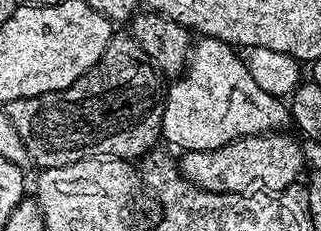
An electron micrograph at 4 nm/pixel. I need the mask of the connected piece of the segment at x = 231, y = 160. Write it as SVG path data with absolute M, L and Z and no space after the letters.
M286 131L266 132L263 136L246 136L240 140L231 140L217 150L183 152L177 160L179 170L185 179L193 182L193 186L201 190L228 192L242 196L249 196L256 192L283 194L286 193L286 188L303 172L303 148L293 137L287 135Z

